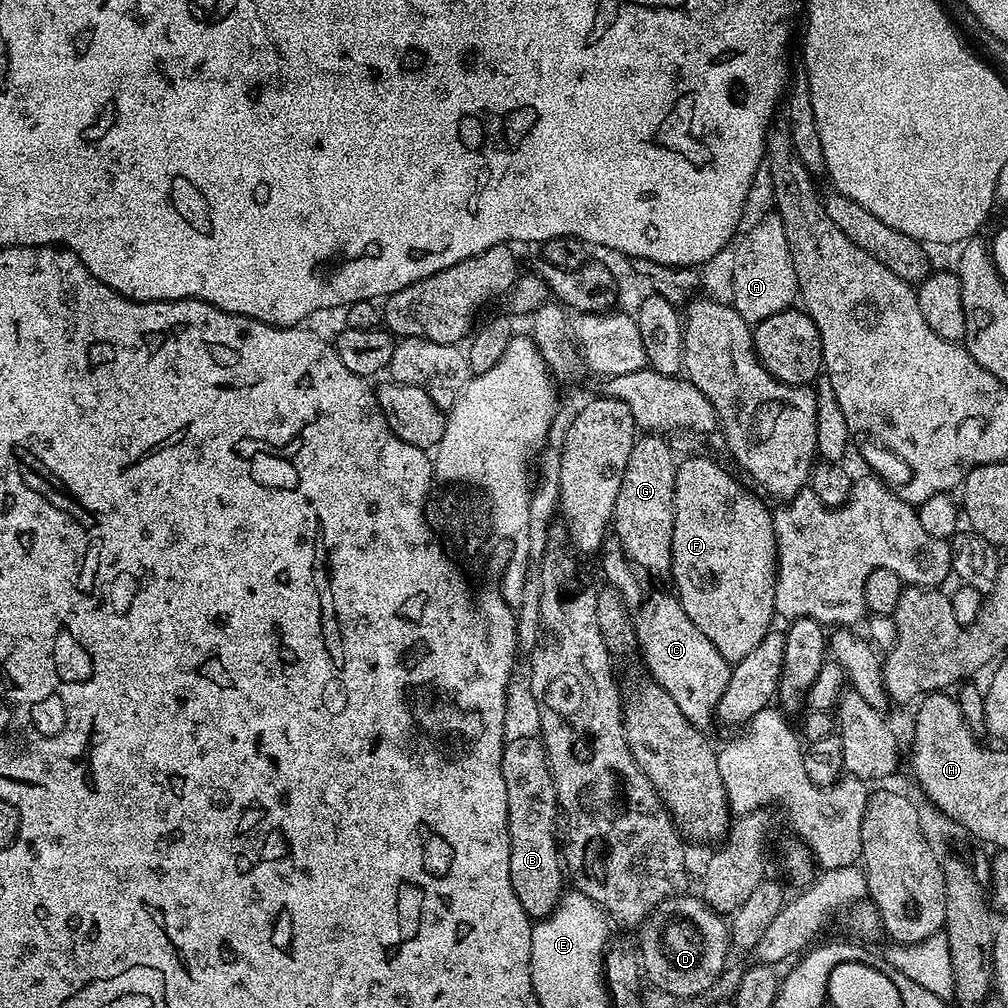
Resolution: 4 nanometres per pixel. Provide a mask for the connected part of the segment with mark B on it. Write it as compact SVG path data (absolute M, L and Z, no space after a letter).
M516 734L505 743L502 778L506 778L506 806L510 834L510 882L522 910L529 918L551 914L566 892L561 847L558 845L558 807L554 779L543 740L532 734Z

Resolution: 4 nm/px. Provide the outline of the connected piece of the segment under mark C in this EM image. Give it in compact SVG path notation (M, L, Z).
M609 543L600 558L600 568L608 579L605 581L624 597L624 607L629 613L635 614L636 643L639 655L644 655L643 667L647 675L657 680L662 690L674 698L678 710L686 714L695 728L707 729L707 724L713 723L714 709L722 698L722 690L726 690L726 682L730 682L730 662L722 658L722 654L718 654L718 646L714 646L714 642L710 642L710 638L706 638L706 634L690 622L686 610L682 610L679 599L671 591L656 592L648 600L644 584L640 581L641 573L619 543Z

